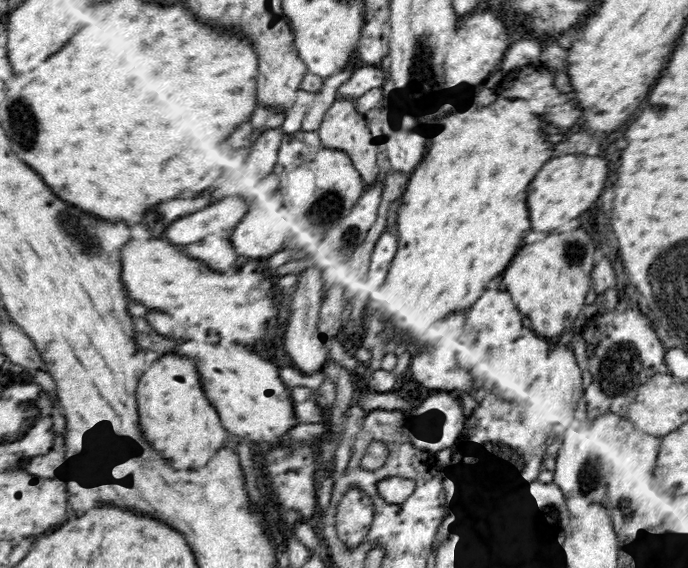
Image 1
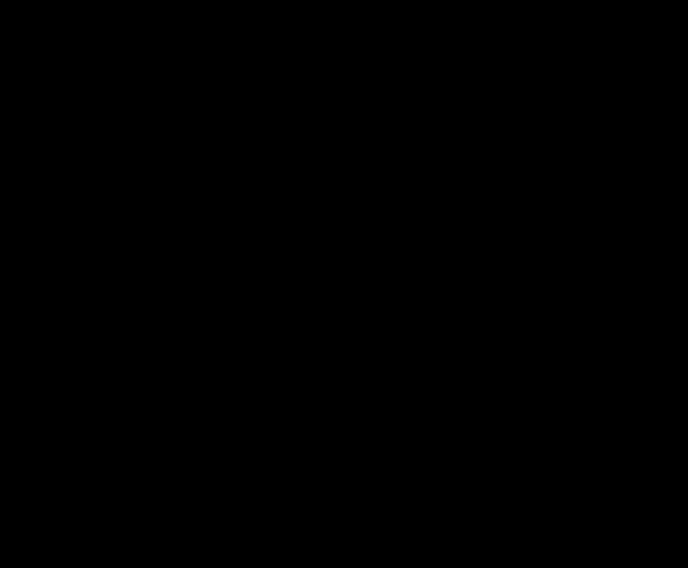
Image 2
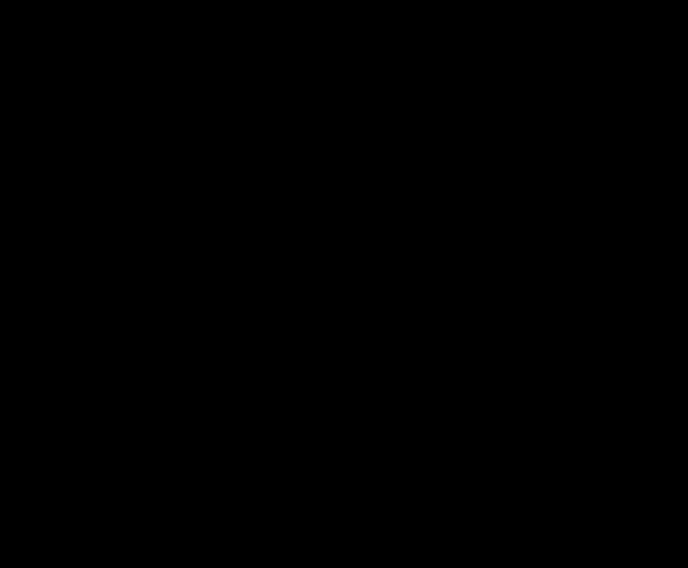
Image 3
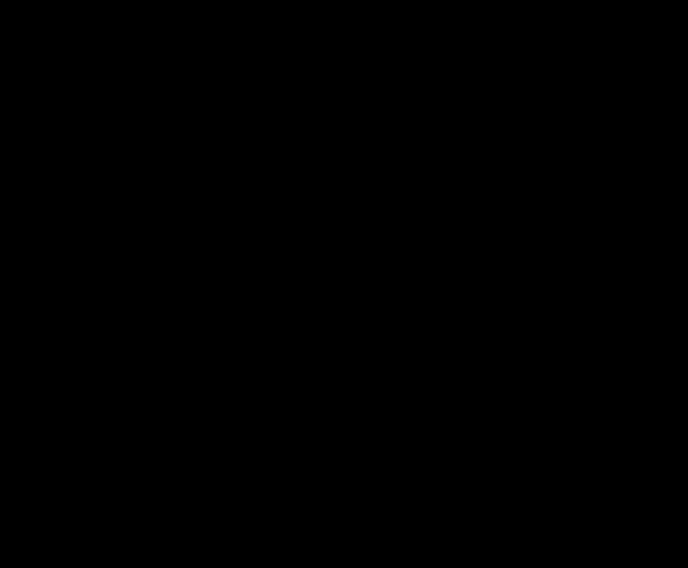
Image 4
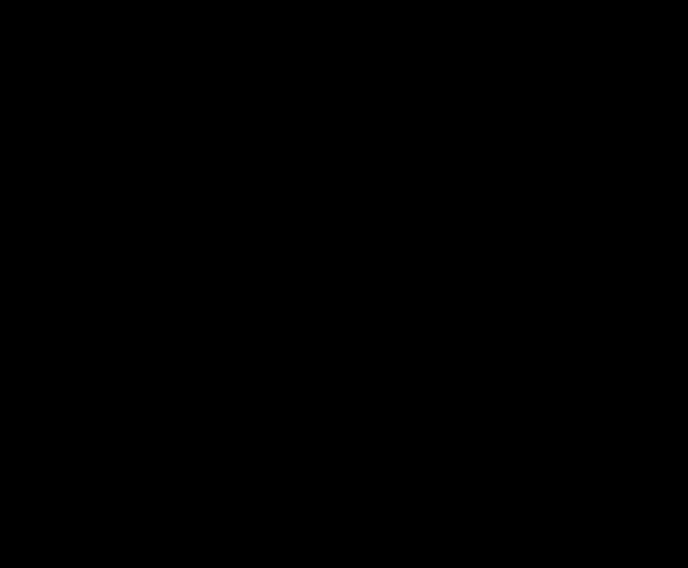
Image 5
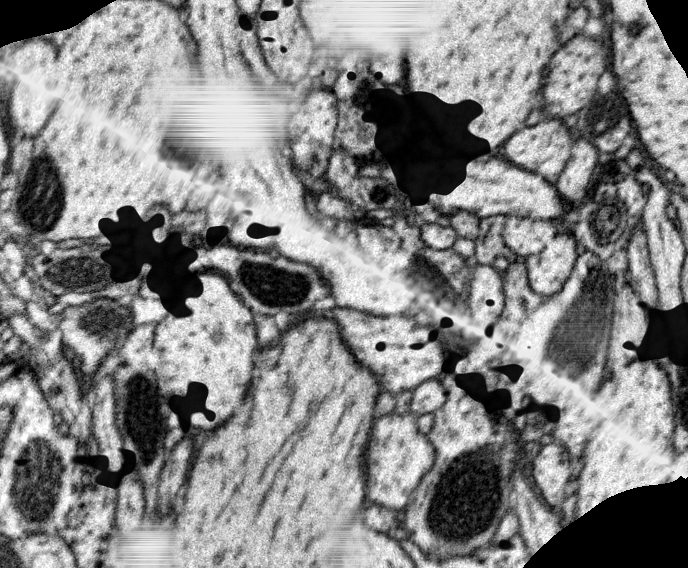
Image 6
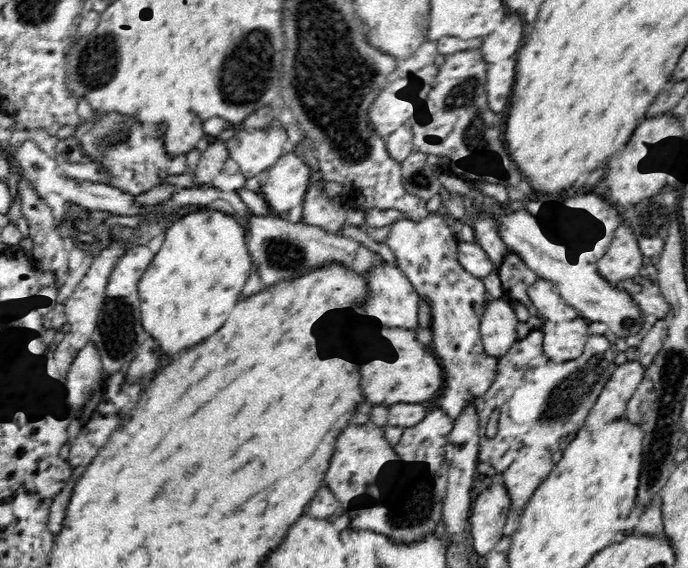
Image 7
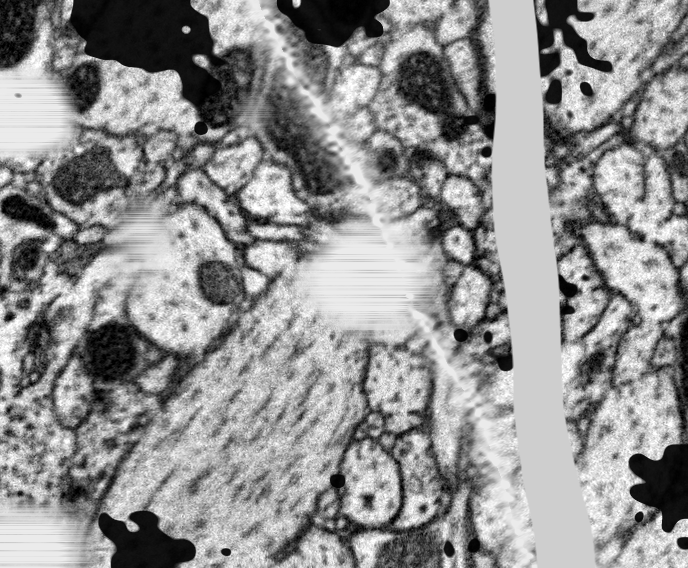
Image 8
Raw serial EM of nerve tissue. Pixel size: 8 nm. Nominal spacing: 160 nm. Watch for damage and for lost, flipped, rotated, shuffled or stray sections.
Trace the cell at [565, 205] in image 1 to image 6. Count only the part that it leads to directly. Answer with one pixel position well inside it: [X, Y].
[575, 70]

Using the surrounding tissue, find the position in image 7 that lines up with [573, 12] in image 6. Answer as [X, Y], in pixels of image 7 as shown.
[655, 101]

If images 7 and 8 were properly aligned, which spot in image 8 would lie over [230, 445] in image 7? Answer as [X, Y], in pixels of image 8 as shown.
[240, 459]

